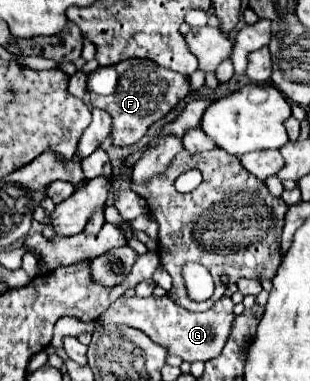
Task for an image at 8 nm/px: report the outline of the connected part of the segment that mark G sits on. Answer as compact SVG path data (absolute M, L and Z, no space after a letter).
M167 295L161 299L147 297L119 297L107 313L101 315L103 325L115 323L115 325L129 325L135 329L141 329L147 333L155 343L163 345L169 355L179 355L183 361L209 361L215 359L221 349L225 347L229 335L231 335L231 323L233 323L233 303L229 297L221 297L211 309L203 313L191 313L181 309L175 301L171 301Z

